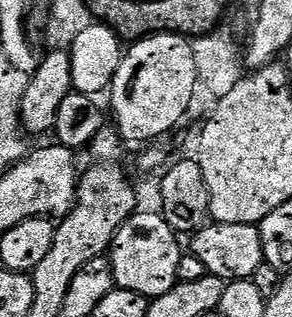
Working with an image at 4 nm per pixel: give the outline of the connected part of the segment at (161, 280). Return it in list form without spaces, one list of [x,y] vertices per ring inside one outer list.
[[[136,211],[119,227],[108,256],[114,272],[117,288],[136,291],[148,298],[159,297],[178,284],[178,268],[184,249],[178,246],[179,234],[166,222],[161,212],[142,213]]]

